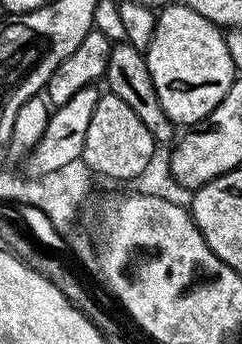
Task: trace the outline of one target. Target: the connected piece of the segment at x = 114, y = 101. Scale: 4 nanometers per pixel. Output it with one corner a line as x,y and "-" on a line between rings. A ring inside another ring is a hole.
106,92
101,96
95,107
95,115
91,115
91,123
87,127
87,143
83,143
81,152
81,159
87,167
94,174
102,173
105,177
129,183
147,166
154,150
154,139
135,111
113,93

